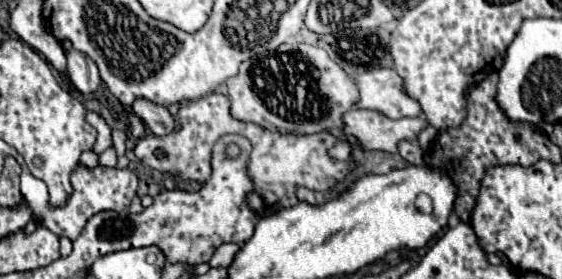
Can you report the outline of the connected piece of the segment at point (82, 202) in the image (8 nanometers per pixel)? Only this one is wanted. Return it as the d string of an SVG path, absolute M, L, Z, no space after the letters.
M24 165L22 167L22 175L20 175L20 191L22 191L22 197L24 201L30 205L32 213L36 219L42 221L44 227L48 227L52 233L56 233L58 237L68 237L70 241L74 241L84 223L96 215L98 211L122 211L130 205L130 201L134 199L136 191L138 191L138 177L126 167L126 169L108 169L108 167L102 167L102 171L90 171L86 169L84 165L78 165L72 173L72 187L74 187L74 193L72 197L68 199L66 207L50 207L48 205L48 189L46 187L40 187L40 179L36 179L28 167Z

